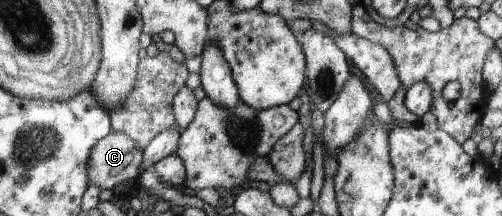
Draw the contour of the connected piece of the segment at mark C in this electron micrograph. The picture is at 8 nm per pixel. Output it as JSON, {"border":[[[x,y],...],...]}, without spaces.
{"border":[[[113,130],[95,144],[89,159],[92,184],[112,189],[124,180],[134,180],[141,173],[143,150],[127,134]]]}

